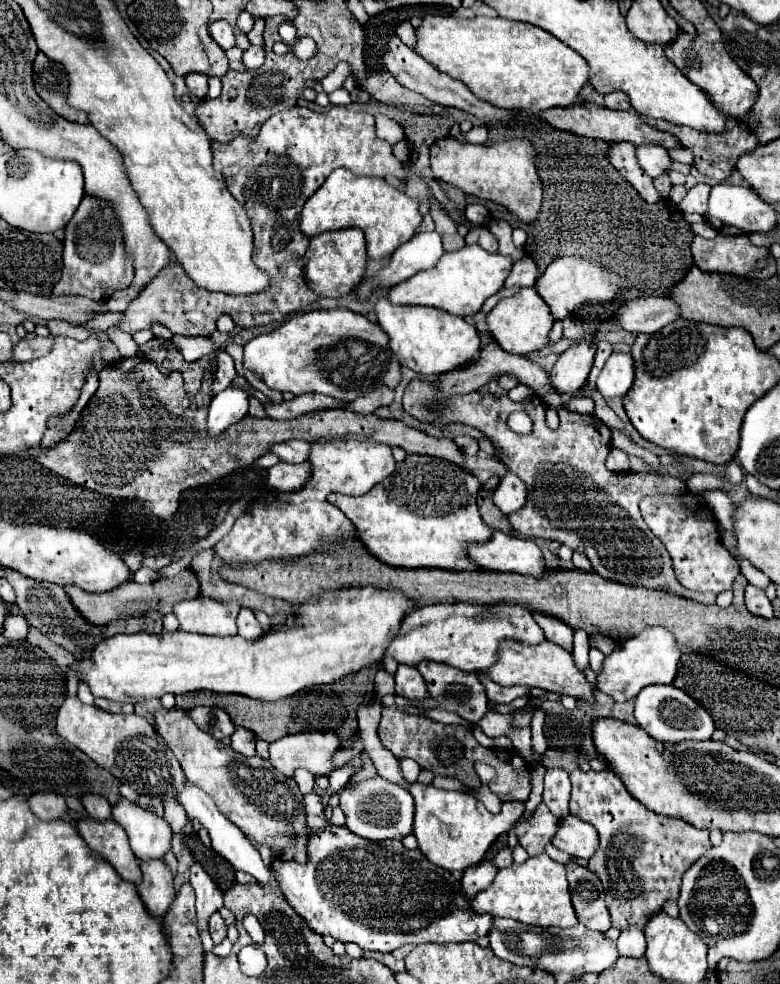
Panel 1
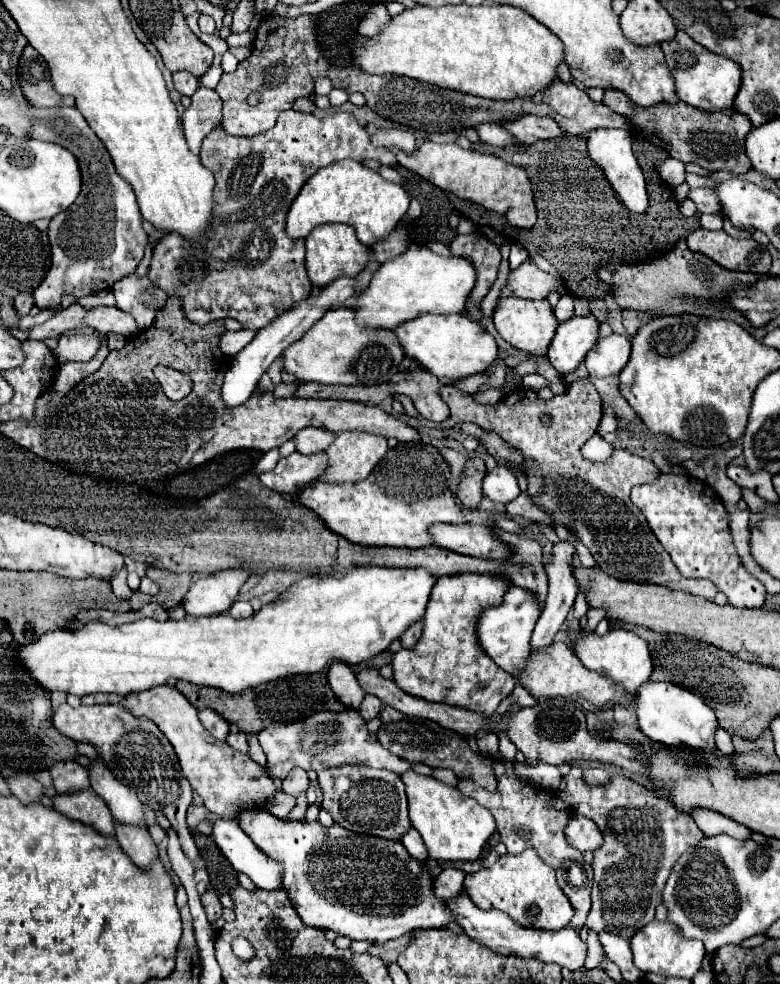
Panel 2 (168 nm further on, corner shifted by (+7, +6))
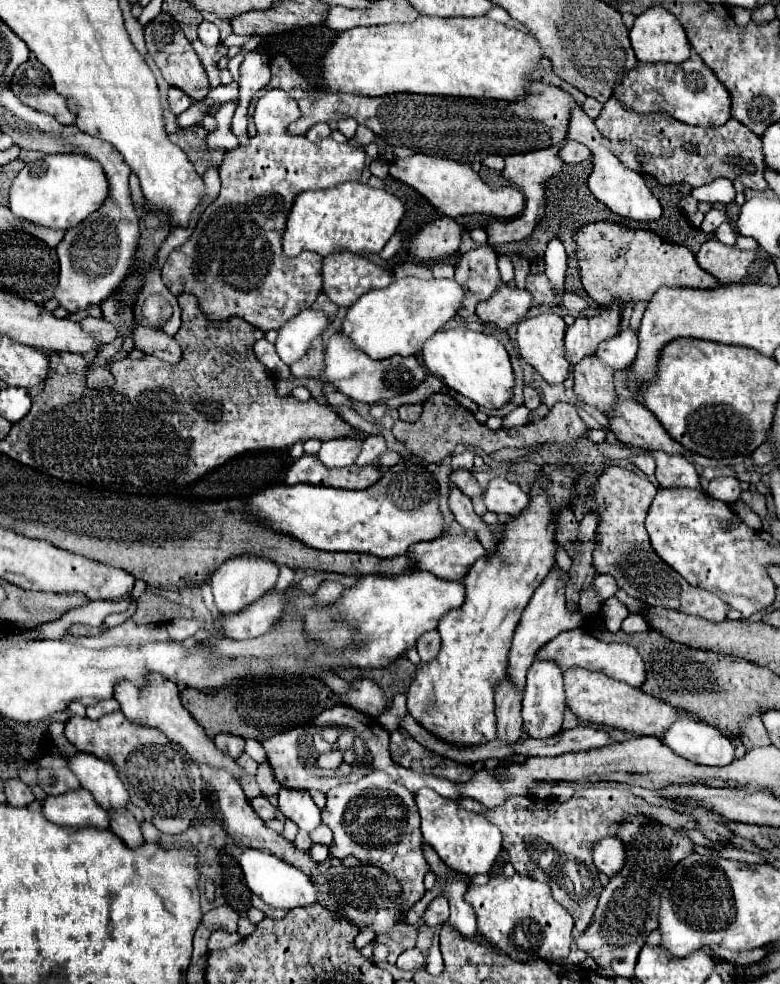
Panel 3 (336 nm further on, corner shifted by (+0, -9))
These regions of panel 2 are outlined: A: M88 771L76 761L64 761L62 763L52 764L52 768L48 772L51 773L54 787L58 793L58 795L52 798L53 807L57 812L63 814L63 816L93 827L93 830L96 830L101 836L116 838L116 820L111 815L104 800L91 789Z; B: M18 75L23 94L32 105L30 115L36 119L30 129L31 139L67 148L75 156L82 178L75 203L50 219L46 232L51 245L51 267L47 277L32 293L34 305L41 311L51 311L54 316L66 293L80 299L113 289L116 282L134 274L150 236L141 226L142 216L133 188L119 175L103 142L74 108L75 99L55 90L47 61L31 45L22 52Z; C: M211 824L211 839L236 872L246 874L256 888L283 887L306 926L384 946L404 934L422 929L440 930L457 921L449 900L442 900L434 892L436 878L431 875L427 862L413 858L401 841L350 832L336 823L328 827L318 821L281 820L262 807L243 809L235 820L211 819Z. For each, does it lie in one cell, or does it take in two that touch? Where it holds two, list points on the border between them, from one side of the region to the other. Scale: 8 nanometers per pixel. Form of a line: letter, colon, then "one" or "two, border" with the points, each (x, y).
A: two, border (90, 789), (74, 793), (58, 795)
B: two, border (32, 107), (57, 107), (62, 105), (73, 107)
C: two, border (235, 819), (238, 821), (242, 831), (253, 843), (280, 866), (282, 886)

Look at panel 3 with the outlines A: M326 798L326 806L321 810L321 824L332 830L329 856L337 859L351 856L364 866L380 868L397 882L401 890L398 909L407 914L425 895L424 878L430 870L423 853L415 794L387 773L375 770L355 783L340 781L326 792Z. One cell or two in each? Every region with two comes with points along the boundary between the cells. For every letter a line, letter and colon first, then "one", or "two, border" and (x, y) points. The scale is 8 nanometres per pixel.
A: one

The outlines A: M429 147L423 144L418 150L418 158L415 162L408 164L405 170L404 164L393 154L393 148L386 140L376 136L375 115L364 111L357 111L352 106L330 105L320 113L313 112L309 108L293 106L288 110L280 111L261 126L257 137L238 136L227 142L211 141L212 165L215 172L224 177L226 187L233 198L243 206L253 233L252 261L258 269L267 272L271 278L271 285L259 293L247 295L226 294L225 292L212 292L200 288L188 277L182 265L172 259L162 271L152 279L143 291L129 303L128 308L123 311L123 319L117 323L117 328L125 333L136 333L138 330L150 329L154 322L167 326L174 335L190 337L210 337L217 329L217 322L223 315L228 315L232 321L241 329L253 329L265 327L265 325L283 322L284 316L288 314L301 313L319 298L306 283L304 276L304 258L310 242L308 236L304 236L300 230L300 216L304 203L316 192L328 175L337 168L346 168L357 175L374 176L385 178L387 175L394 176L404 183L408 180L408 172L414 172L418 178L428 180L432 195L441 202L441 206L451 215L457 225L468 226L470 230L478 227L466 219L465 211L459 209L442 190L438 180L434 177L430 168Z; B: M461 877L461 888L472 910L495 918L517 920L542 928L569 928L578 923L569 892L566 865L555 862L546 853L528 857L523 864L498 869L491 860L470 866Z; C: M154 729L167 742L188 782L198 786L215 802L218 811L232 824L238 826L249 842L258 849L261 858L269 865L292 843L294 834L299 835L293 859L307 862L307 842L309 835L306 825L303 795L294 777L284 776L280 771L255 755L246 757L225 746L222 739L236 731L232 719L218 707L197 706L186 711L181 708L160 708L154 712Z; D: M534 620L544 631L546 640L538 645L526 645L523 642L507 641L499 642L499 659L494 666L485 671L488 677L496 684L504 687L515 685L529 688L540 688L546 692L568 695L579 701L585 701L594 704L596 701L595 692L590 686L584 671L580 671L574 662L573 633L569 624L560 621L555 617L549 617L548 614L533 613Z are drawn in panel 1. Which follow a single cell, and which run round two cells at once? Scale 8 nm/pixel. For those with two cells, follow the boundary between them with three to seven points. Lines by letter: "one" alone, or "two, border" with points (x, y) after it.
A: one
B: two, border (498, 869), (487, 888), (482, 889), (471, 901)
C: two, border (189, 711), (188, 715), (199, 727), (220, 741)
D: two, border (546, 640), (548, 639), (561, 645), (571, 653)

